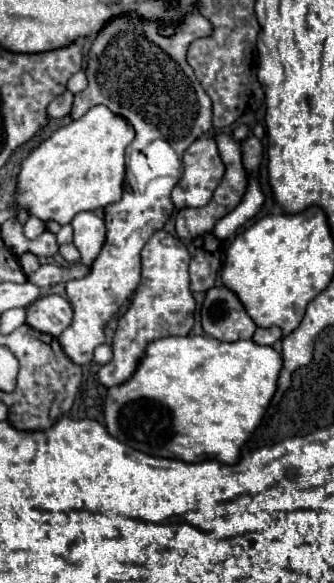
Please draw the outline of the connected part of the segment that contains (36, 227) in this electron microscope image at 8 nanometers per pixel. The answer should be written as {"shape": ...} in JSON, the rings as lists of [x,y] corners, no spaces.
{"shape":[[[29,216],[25,220],[25,224],[23,224],[23,230],[25,230],[25,236],[33,240],[33,238],[37,238],[45,230],[45,222],[39,220],[39,218],[35,218],[35,216]]]}

